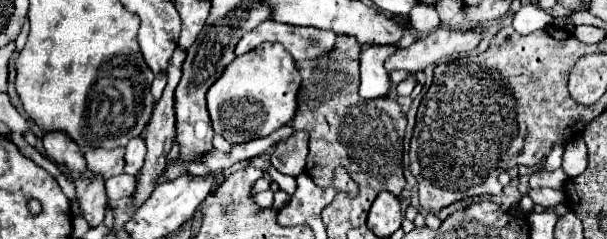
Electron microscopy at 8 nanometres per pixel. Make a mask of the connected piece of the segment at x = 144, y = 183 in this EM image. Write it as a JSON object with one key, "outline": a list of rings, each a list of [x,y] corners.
{"outline":[[[176,47],[174,51],[174,57],[170,59],[170,65],[168,65],[168,83],[164,87],[164,93],[162,93],[162,99],[158,101],[156,109],[154,109],[154,115],[144,131],[144,137],[146,137],[146,147],[148,147],[148,155],[146,155],[146,163],[138,175],[138,187],[136,187],[136,205],[142,205],[150,193],[154,191],[154,185],[158,181],[158,177],[162,175],[164,167],[166,167],[166,155],[170,153],[172,149],[172,141],[174,141],[174,91],[180,83],[180,75],[182,75],[182,63],[186,59],[186,51],[182,51],[182,47]]]}

